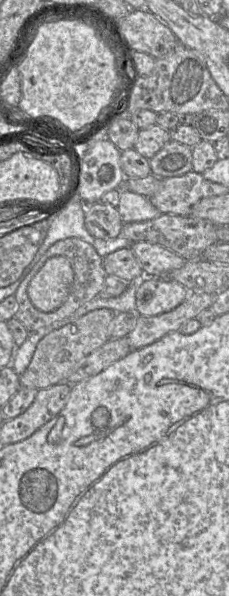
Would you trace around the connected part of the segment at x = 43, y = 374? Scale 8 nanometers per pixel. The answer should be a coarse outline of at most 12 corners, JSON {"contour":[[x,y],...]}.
{"contour":[[96,309],[37,344],[20,387],[67,382],[111,339],[115,313]]}

